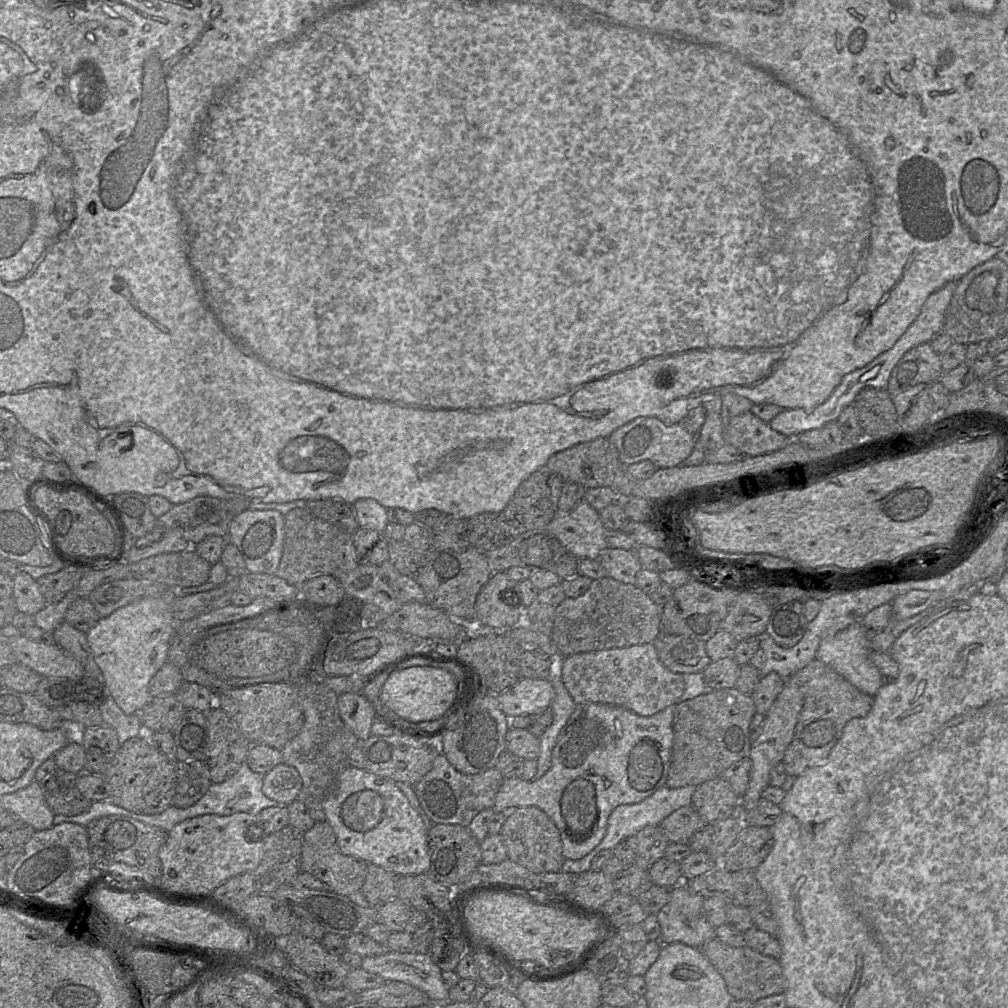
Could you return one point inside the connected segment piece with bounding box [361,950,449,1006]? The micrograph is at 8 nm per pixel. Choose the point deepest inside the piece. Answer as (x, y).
(416, 969)

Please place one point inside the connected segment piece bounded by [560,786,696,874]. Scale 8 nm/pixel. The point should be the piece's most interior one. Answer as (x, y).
(625, 821)

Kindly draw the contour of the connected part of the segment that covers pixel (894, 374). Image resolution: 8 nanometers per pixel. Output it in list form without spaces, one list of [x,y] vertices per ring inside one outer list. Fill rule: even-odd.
[[[923,343],[907,351],[892,369],[887,391],[896,396],[918,384],[931,384],[943,375],[940,355],[930,343]]]

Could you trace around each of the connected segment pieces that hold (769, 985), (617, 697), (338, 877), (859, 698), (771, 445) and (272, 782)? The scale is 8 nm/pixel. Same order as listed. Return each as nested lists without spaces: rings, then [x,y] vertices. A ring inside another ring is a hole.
[[[717,937],[707,941],[700,949],[723,977],[734,999],[756,1002],[761,998],[785,993],[786,979],[778,958],[763,955],[748,946],[729,946]]]
[[[654,643],[566,656],[561,661],[561,680],[576,704],[620,706],[640,716],[654,715],[679,702],[684,692],[683,674],[672,672],[661,663]]]
[[[326,820],[316,821],[303,833],[302,870],[326,883],[331,891],[346,896],[360,891],[367,873],[367,866],[365,861],[341,852],[335,833]]]
[[[817,658],[785,678],[785,681],[797,684],[804,697],[792,741],[781,762],[786,774],[797,778],[828,759],[841,738],[845,725],[853,718],[864,717],[872,708],[874,697],[859,690]]]
[[[751,411],[734,417],[724,431],[725,442],[740,449],[746,456],[757,456],[781,449],[792,439],[794,438],[789,438],[774,430],[768,422],[763,421]]]
[[[280,763],[263,776],[263,793],[279,805],[288,805],[301,790],[302,779],[298,771],[285,763]]]

